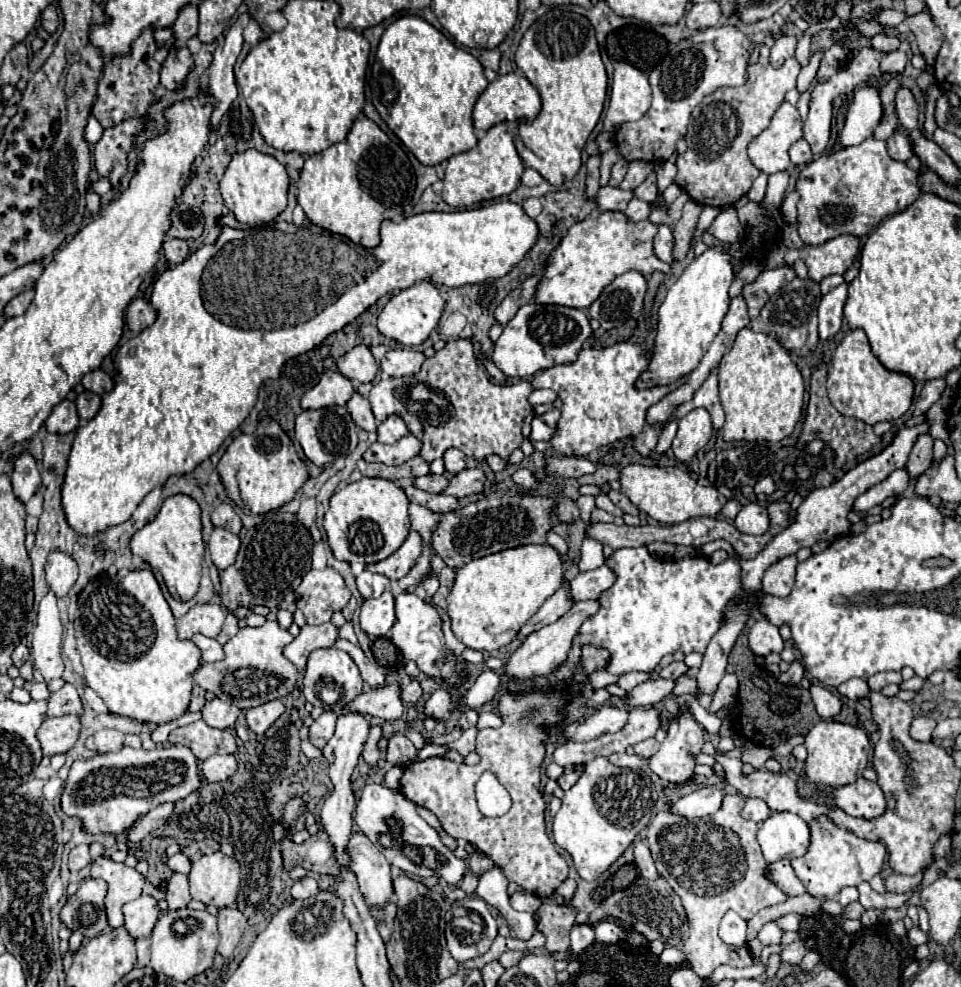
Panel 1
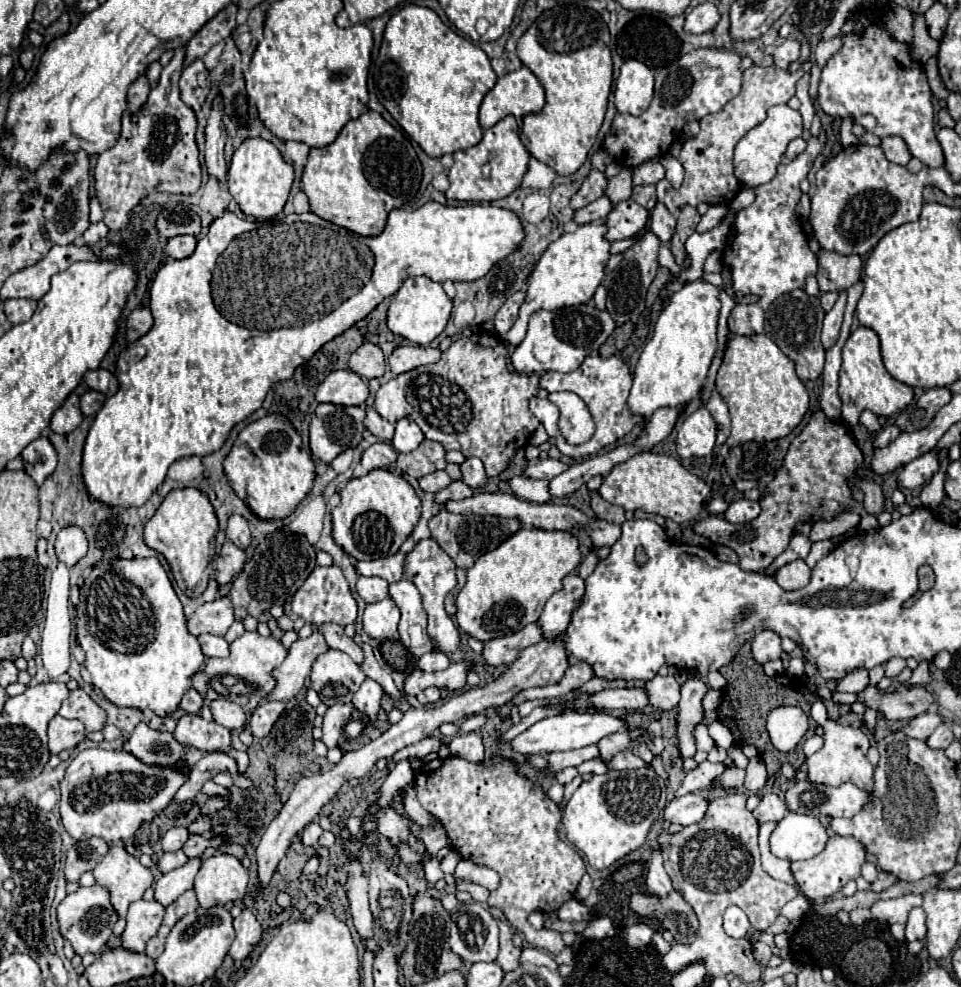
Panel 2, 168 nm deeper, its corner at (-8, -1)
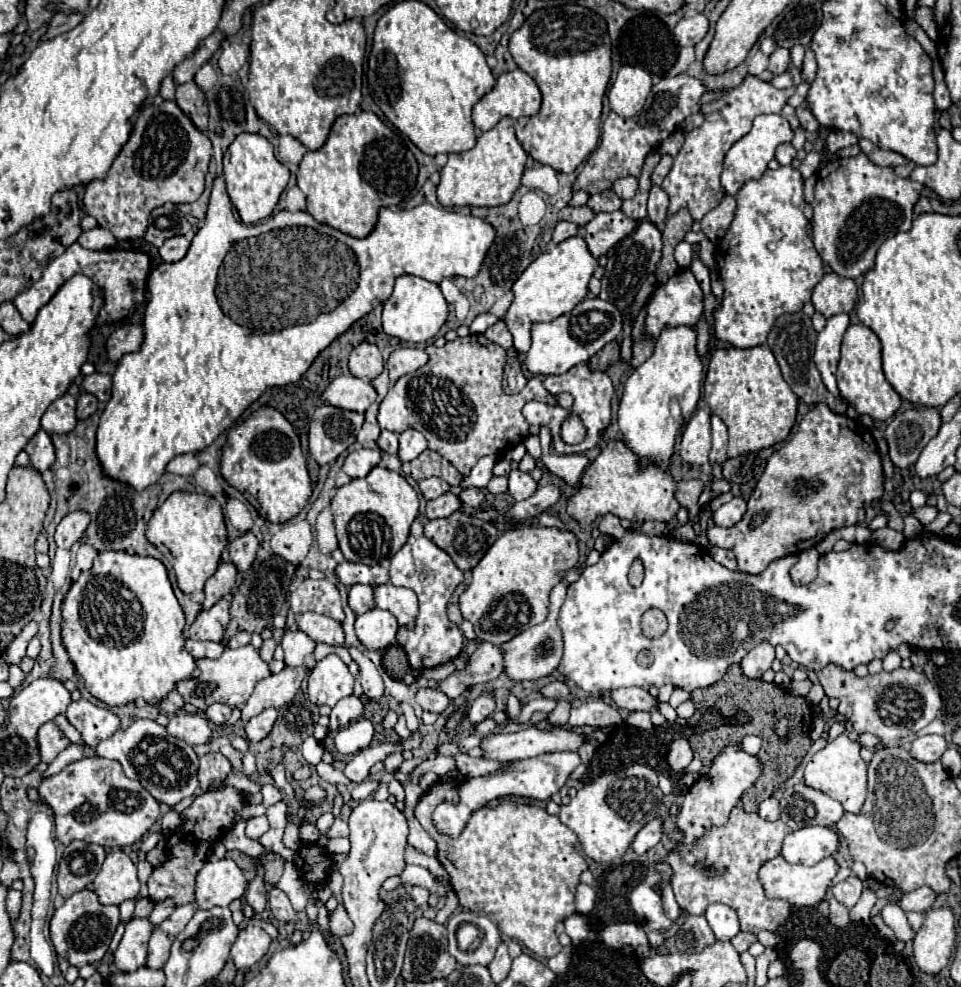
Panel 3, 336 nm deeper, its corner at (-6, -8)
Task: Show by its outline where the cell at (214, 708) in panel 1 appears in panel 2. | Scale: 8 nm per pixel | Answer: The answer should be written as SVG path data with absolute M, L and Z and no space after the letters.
M221 697L221 699L211 701L209 709L211 709L211 713L213 713L213 719L215 719L219 725L223 725L223 727L227 727L227 729L231 729L231 731L245 727L247 715L245 715L245 711L241 709L241 705L237 705L237 703L233 703L233 701Z

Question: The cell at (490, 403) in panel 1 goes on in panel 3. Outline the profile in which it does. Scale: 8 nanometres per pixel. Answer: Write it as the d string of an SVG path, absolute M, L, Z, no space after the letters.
M483 334L457 338L443 348L427 346L425 350L429 362L417 372L397 380L379 404L377 420L381 428L391 432L403 432L405 428L419 430L427 438L429 450L435 450L449 460L465 478L479 458L489 454L503 456L529 436L529 424L521 414L525 402L543 400L555 404L537 376L529 378L519 394L505 394L503 368L507 352Z

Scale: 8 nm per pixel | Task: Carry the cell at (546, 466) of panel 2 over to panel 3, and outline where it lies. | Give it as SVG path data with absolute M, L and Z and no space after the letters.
M513 470L509 474L509 494L515 500L525 500L527 496L531 496L535 490L539 488L539 484L531 478L531 474L521 472L521 470Z

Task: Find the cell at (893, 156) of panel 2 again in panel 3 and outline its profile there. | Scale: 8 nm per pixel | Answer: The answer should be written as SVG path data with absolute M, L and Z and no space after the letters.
M859 140L859 146L861 146L861 152L867 154L867 158L871 162L879 164L879 166L891 166L891 168L895 168L895 166L907 164L905 156L901 156L897 152L891 152L891 150L883 150L883 148L879 148L877 144L873 144L869 140Z

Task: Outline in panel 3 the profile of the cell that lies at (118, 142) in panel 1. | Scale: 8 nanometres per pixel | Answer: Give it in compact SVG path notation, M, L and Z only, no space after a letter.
M165 100L157 108L143 108L107 176L87 184L83 210L97 218L99 226L107 228L117 240L143 238L153 208L167 202L195 202L203 194L209 160L211 142L207 134L173 100Z

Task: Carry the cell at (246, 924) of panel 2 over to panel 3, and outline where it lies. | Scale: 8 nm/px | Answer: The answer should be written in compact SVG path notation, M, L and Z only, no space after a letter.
M249 924L247 928L239 930L237 940L231 948L231 960L235 962L237 970L249 970L255 966L269 950L271 936L257 924Z

